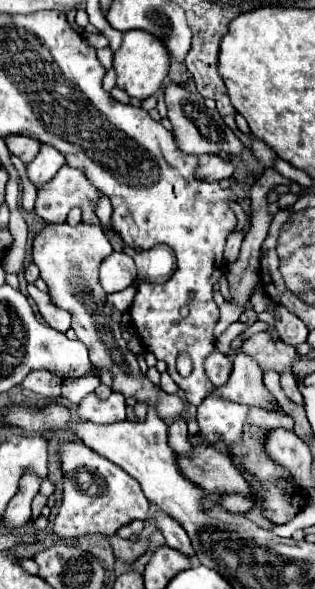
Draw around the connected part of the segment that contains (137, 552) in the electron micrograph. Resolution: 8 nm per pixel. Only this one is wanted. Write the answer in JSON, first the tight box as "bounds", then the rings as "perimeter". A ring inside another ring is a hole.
{"bounds":[107,535,149,563],"perimeter":[[[119,535],[107,536],[107,538],[113,548],[115,559],[119,559],[119,561],[123,561],[123,563],[133,563],[133,561],[139,559],[139,557],[147,551],[147,547],[149,547],[149,541],[147,541],[147,539],[139,539],[139,541],[135,541],[135,543],[131,543],[131,541],[121,539]]]}

